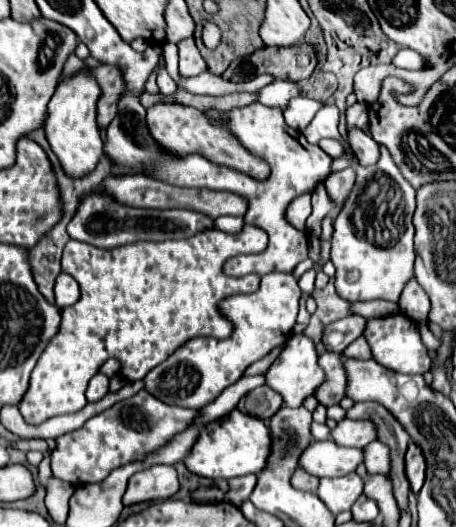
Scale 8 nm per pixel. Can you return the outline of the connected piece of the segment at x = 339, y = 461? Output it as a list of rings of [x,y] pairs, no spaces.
[[[332,439],[314,441],[298,459],[298,467],[314,477],[342,477],[364,463],[364,451],[336,445]]]

